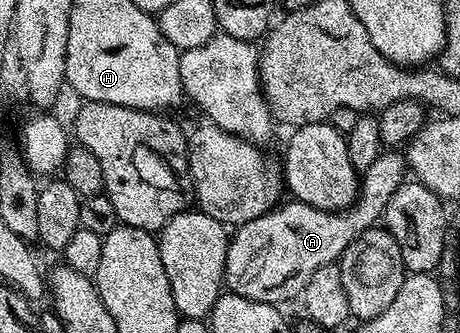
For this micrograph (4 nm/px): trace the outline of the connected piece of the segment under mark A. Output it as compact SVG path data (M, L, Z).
M387 150L377 158L377 162L373 162L373 166L369 166L367 172L362 173L358 196L342 212L317 210L292 199L291 204L280 203L271 211L238 225L227 245L223 271L226 291L253 302L276 306L283 306L294 296L296 299L321 266L336 263L345 246L349 246L357 234L376 227L382 221L385 206L389 206L389 198L393 198L393 190L404 183L404 157L398 151Z

